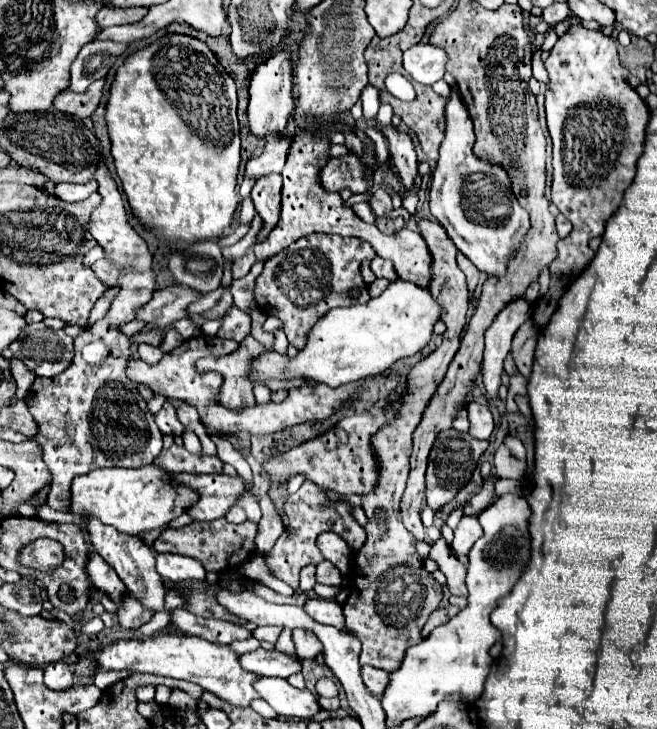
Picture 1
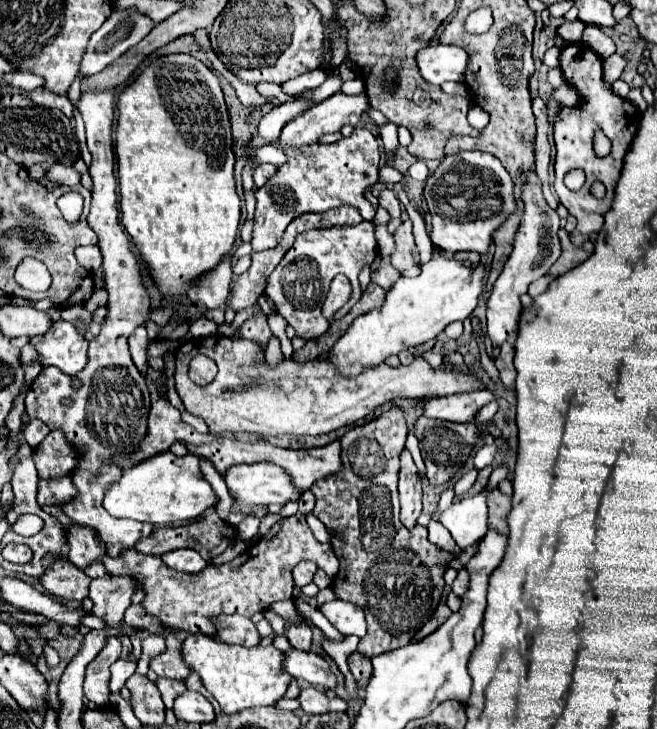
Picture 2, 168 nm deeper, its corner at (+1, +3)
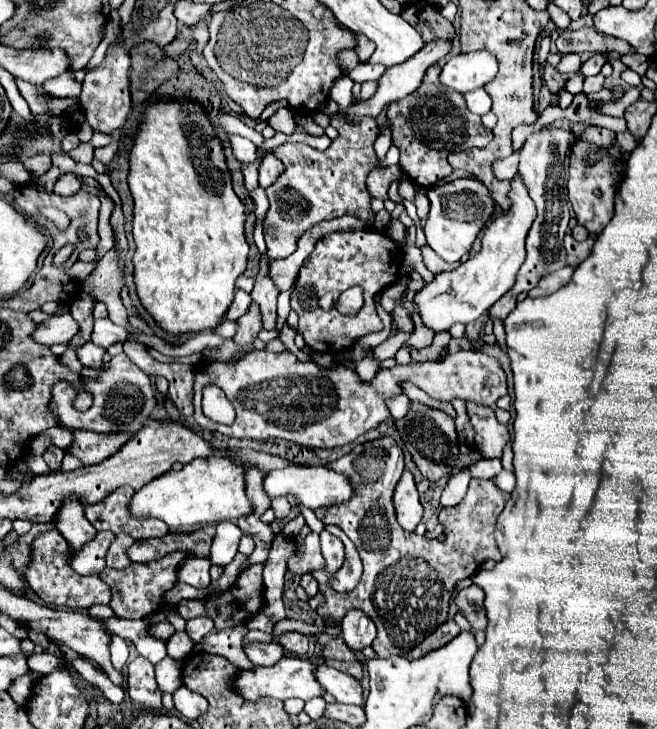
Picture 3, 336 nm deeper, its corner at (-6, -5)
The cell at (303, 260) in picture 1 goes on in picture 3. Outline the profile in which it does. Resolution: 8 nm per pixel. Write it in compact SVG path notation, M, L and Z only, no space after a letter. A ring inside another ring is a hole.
M373 229L361 231L333 231L321 237L313 249L313 253L305 259L299 271L297 287L291 295L291 307L299 315L297 331L303 335L307 347L317 353L337 355L343 349L349 349L357 339L367 333L381 331L381 319L377 317L373 297L383 291L387 285L399 279L403 251L401 245L389 239L385 233ZM361 285L365 291L365 305L355 317L343 317L337 311L339 295L353 287Z

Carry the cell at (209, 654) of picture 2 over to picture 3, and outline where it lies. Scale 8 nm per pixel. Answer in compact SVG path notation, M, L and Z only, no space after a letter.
M283 657L277 665L273 667L255 667L255 671L241 671L235 679L235 689L247 697L247 699L257 699L257 697L275 697L275 699L289 699L289 697L299 697L303 701L309 701L313 697L323 697L325 689L323 685L315 679L317 665L311 663L309 659L299 659L299 657Z

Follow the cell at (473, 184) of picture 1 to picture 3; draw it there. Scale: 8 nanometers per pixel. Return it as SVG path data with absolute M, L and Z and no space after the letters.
M457 179L447 185L437 185L427 191L431 201L431 211L425 221L427 245L447 263L457 263L465 253L469 253L481 227L493 217L493 197L479 179Z

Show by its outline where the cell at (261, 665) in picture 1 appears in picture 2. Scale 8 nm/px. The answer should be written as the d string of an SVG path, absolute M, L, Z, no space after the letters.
M288 649L284 653L282 667L292 677L306 679L312 685L320 685L320 687L326 687L326 689L334 689L336 687L336 677L330 671L330 665L326 663L324 657L320 657L316 653Z

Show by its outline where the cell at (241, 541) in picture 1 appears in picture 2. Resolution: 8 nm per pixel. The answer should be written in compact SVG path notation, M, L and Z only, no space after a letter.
M208 515L202 521L194 521L194 523L188 523L182 527L158 527L152 531L150 537L142 539L140 545L136 545L136 551L146 553L146 555L162 555L162 553L168 553L174 549L188 547L188 549L196 549L206 561L212 561L214 557L222 555L226 551L226 547L232 545L236 539L238 539L236 529L230 523L222 521L218 515Z

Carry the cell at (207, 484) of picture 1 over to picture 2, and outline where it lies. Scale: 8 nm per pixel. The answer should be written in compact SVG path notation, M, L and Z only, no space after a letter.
M274 463L232 465L224 481L238 505L288 503L300 495L298 489L290 487L288 473L282 467L274 467Z

